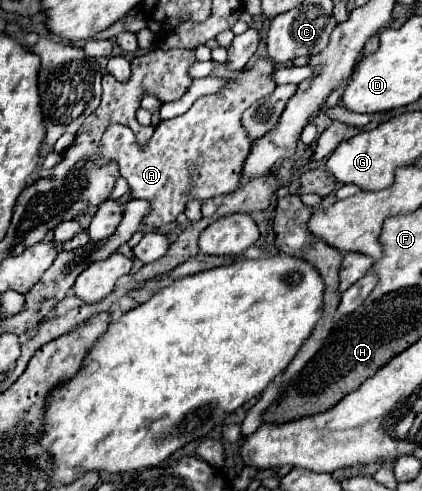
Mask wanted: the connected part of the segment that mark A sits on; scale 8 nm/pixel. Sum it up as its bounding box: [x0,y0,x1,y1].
[97,61,275,227]

